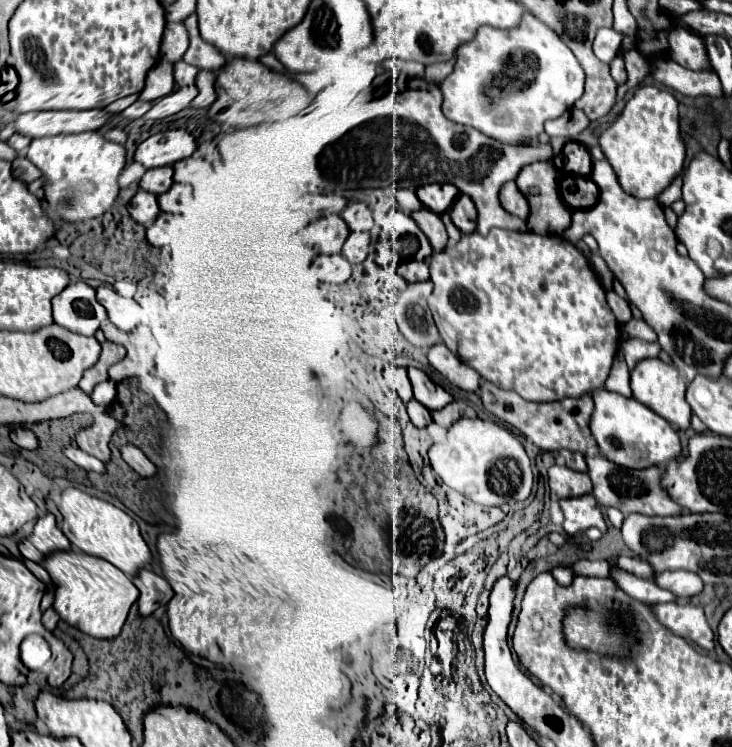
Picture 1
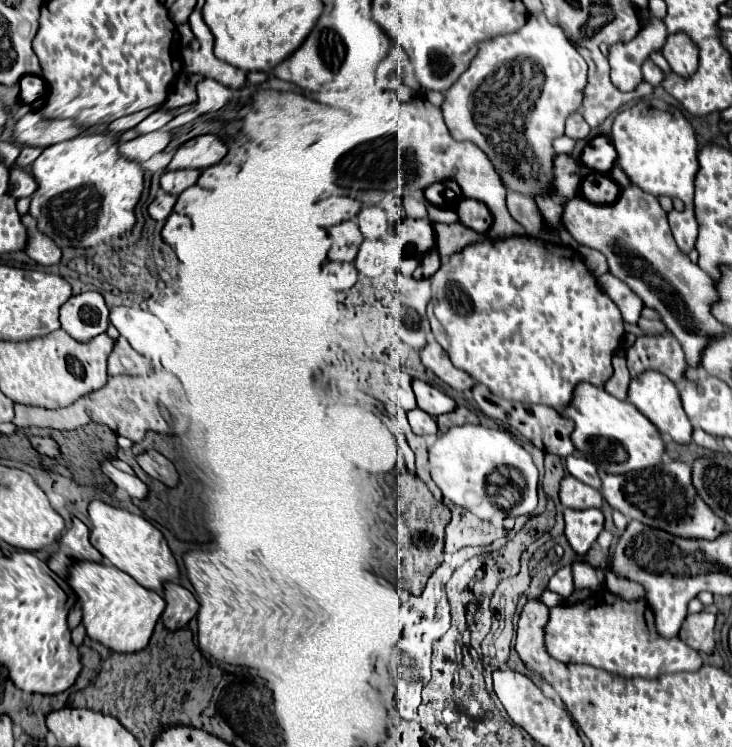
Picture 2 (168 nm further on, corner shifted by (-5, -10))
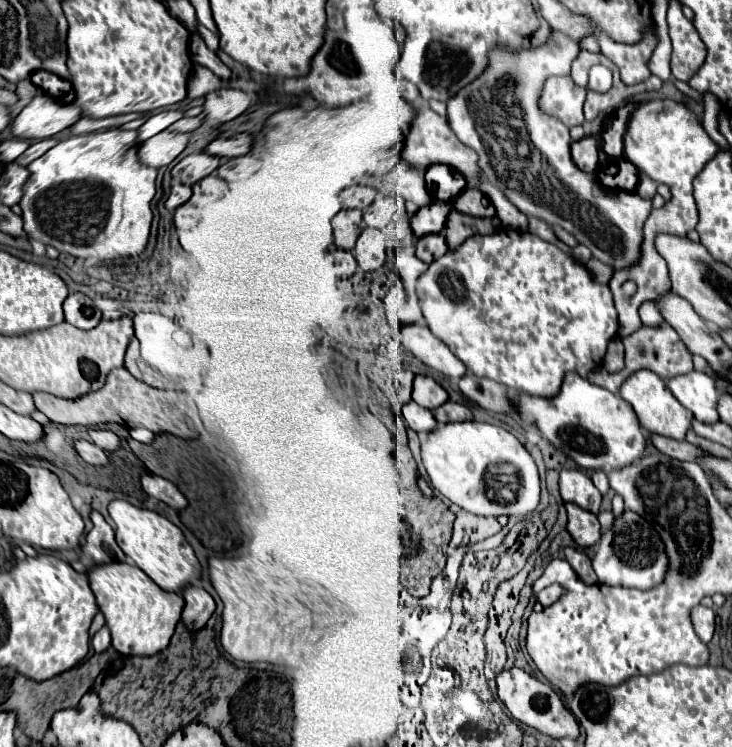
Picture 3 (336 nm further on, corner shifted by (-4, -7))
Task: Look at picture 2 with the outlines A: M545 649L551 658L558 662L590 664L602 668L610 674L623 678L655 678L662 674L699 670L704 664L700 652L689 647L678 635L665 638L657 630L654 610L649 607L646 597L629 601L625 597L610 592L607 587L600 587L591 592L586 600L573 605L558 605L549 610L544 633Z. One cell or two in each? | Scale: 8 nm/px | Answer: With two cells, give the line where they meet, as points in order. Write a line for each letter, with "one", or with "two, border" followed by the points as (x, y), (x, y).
A: one

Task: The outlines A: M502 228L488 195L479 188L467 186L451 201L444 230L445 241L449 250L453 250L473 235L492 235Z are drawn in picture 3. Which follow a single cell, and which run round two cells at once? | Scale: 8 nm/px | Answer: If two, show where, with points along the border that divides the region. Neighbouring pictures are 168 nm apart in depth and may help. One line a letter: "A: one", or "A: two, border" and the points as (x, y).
A: two, border (451, 208), (453, 207), (460, 212), (472, 216), (495, 216)

